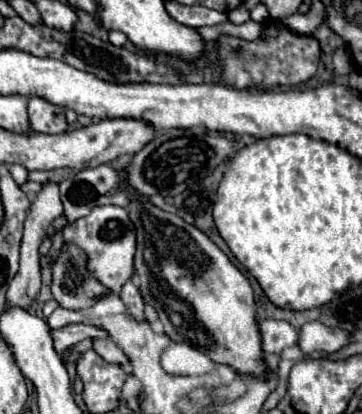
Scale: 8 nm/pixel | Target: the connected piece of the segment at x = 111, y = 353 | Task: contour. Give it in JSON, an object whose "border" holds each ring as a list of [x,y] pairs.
{"border":[[[95,338],[93,340],[93,350],[105,360],[105,362],[111,362],[111,364],[125,364],[125,356],[123,352],[113,344],[113,340],[109,338]]]}

